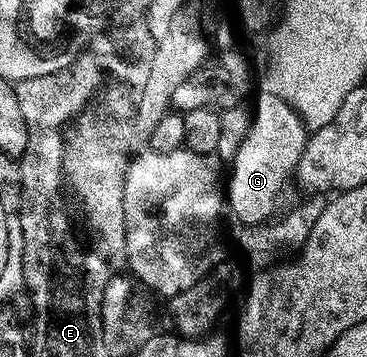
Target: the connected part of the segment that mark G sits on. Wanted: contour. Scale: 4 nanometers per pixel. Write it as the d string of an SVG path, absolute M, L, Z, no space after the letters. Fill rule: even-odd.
M279 94L263 95L256 101L251 128L231 159L232 179L225 183L229 211L240 219L244 228L263 224L274 216L271 214L278 209L287 182L292 182L308 138L307 124Z

